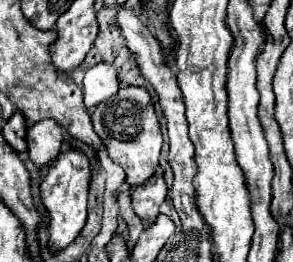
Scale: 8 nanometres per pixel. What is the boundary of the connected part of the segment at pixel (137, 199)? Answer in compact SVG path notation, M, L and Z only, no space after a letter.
M155 173L151 179L147 179L143 185L135 187L133 191L133 209L139 215L139 219L153 223L159 215L159 207L167 197L167 183L161 173Z

